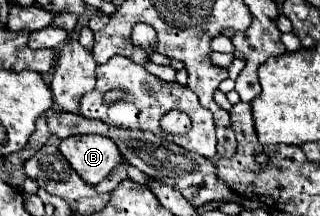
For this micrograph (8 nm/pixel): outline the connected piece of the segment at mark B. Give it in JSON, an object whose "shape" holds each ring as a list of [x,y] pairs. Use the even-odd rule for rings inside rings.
{"shape":[[[94,134],[64,138],[58,148],[78,176],[90,186],[102,182],[114,170],[114,166],[122,164],[124,160],[110,138]]]}

